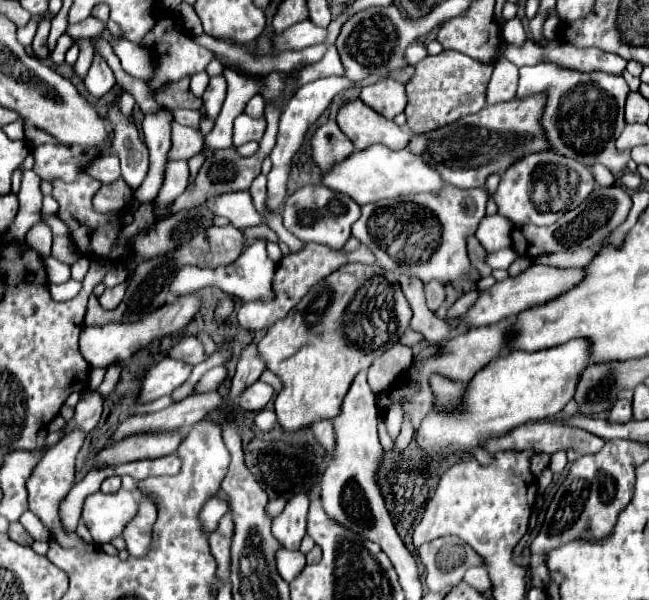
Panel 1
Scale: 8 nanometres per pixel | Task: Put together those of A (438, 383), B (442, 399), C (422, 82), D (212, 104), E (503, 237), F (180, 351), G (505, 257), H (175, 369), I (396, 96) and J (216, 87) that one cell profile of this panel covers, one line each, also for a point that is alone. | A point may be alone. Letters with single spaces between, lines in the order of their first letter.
A B
C
D J
E
F
G
H
I

